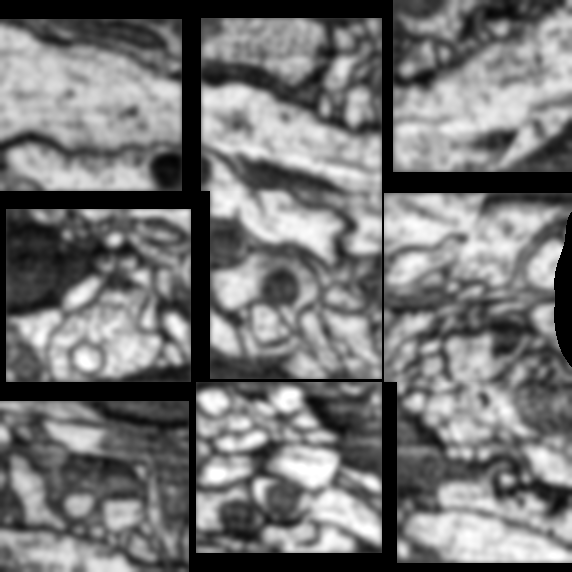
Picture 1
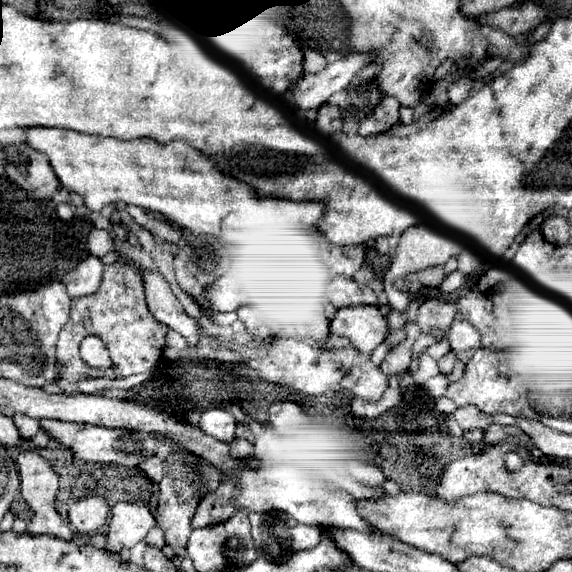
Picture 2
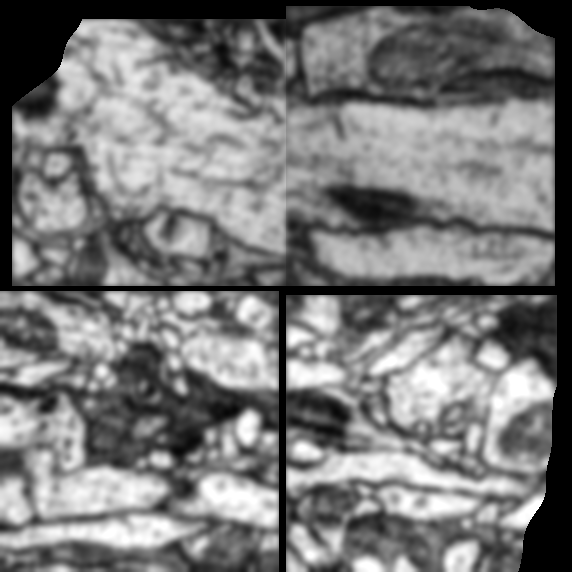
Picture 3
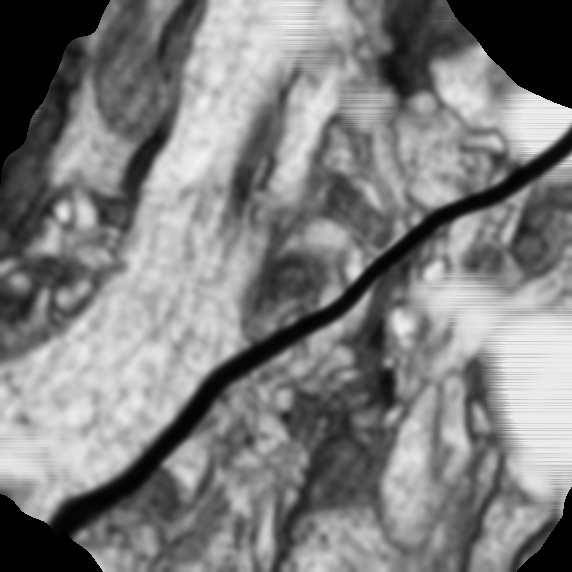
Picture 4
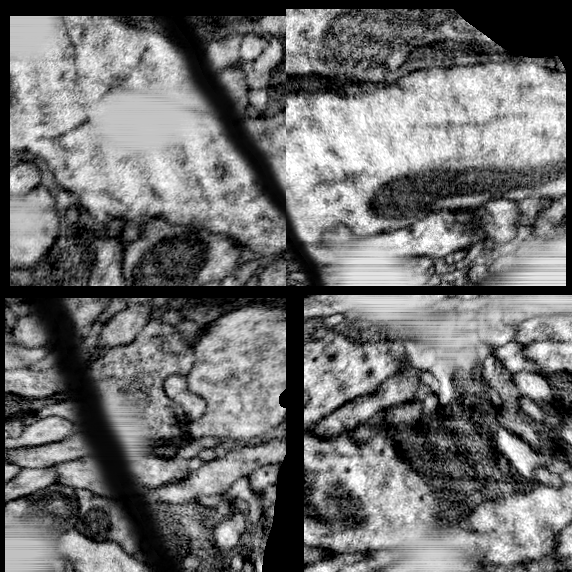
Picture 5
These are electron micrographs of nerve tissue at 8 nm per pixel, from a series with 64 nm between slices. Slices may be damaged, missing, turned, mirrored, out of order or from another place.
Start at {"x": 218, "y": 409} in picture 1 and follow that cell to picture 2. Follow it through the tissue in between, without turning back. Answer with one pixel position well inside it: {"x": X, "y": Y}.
{"x": 215, "y": 423}

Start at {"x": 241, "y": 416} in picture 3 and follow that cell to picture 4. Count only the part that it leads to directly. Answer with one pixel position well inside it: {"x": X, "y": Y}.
{"x": 405, "y": 323}

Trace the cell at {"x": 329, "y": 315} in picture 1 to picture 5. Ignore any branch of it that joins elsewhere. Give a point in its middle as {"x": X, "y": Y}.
{"x": 516, "y": 316}

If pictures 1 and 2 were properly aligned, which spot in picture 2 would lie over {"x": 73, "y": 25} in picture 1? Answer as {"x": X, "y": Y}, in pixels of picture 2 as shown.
{"x": 79, "y": 8}

